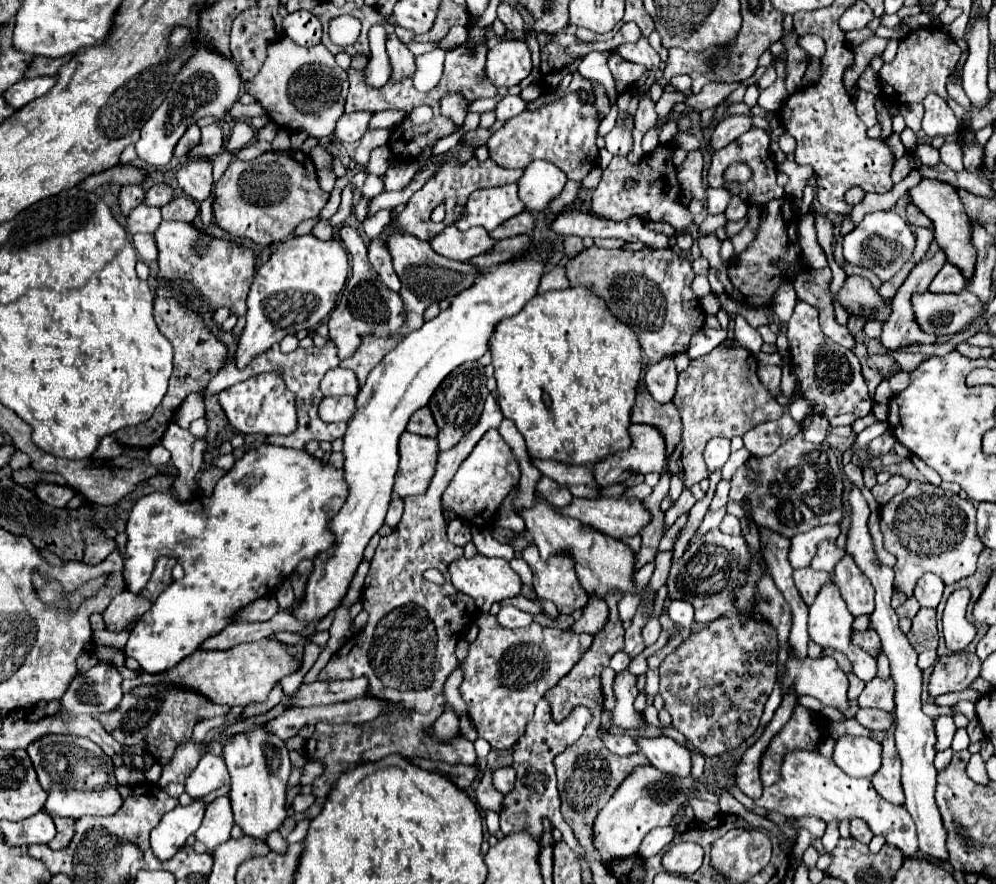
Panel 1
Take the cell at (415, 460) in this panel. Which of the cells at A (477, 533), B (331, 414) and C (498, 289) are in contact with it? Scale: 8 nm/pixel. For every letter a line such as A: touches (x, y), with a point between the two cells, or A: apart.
A: apart
B: apart
C: touches (398, 463)

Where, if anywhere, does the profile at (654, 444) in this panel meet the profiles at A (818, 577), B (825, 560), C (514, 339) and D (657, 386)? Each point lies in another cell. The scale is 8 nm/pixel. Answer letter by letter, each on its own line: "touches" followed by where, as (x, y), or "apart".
A: apart
B: apart
C: touches (619, 451)
D: apart

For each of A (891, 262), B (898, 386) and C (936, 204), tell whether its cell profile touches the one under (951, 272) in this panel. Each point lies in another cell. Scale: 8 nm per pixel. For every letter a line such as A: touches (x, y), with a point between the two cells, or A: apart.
A: apart
B: apart
C: touches (959, 270)

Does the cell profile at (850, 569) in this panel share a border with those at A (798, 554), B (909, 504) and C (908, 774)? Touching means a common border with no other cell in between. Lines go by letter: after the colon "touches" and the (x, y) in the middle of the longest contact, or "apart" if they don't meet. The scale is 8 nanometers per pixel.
A: apart
B: apart
C: touches (867, 576)

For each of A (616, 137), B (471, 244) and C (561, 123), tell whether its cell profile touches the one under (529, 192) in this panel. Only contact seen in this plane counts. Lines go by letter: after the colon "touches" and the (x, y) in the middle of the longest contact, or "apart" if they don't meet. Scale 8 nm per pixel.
A: apart
B: apart
C: touches (549, 162)

